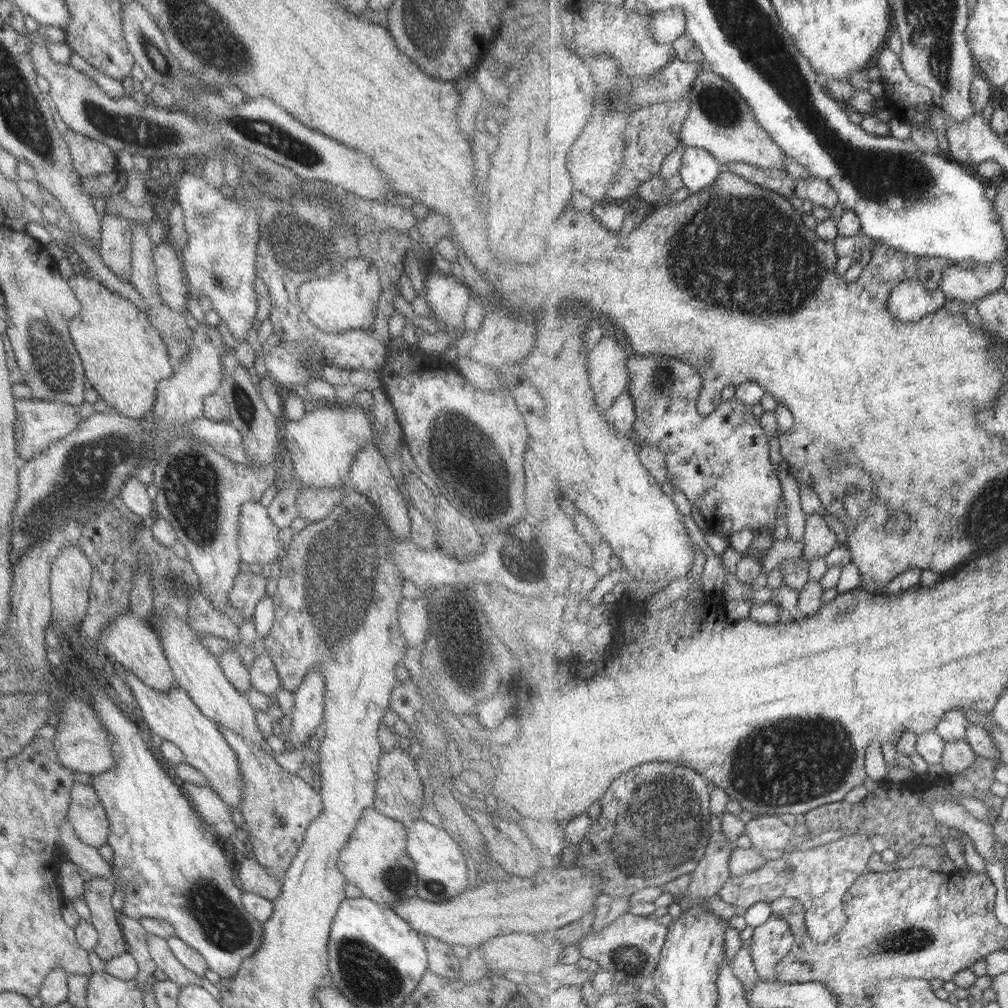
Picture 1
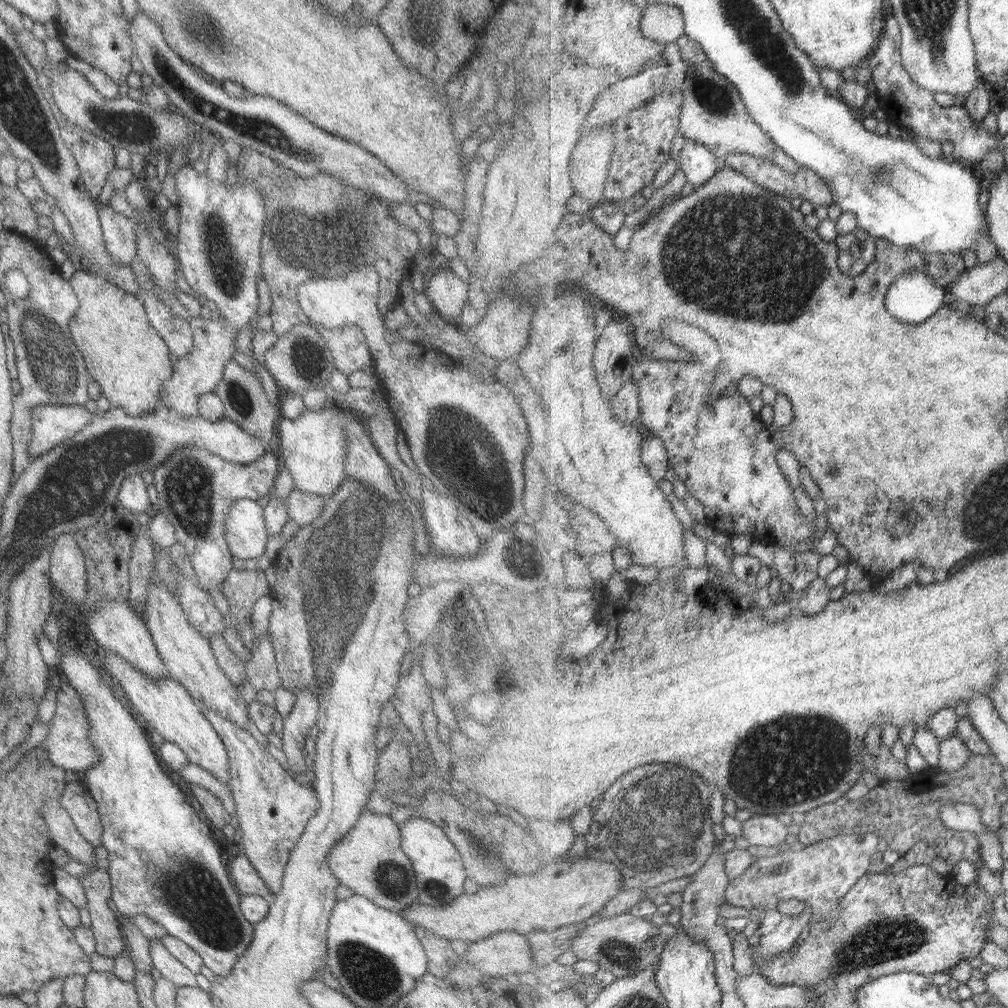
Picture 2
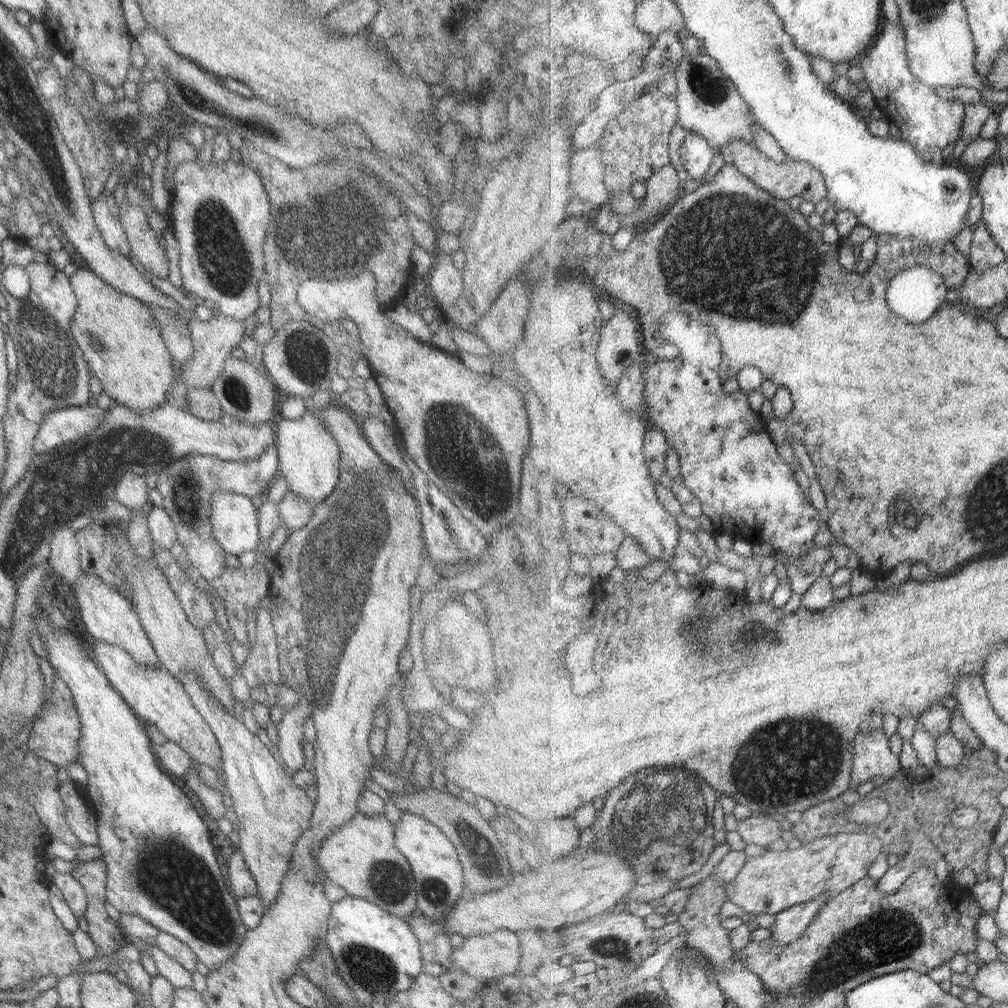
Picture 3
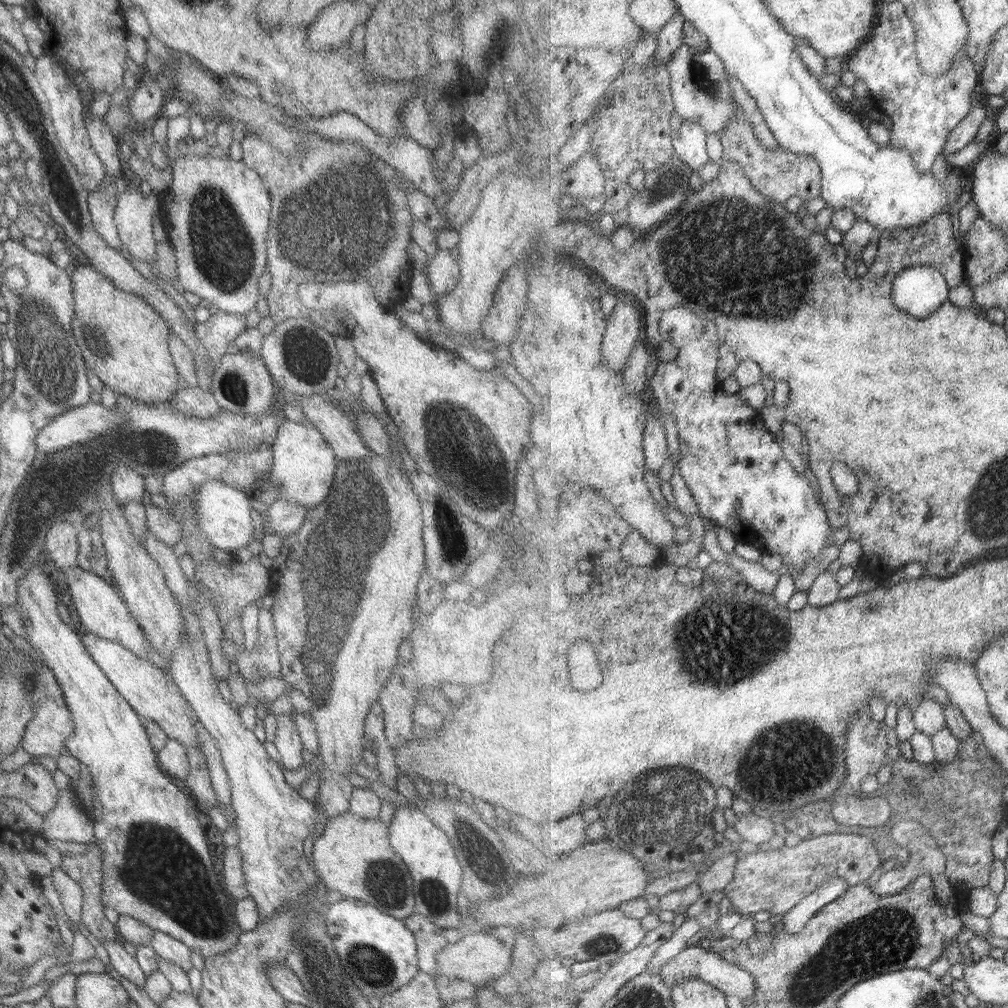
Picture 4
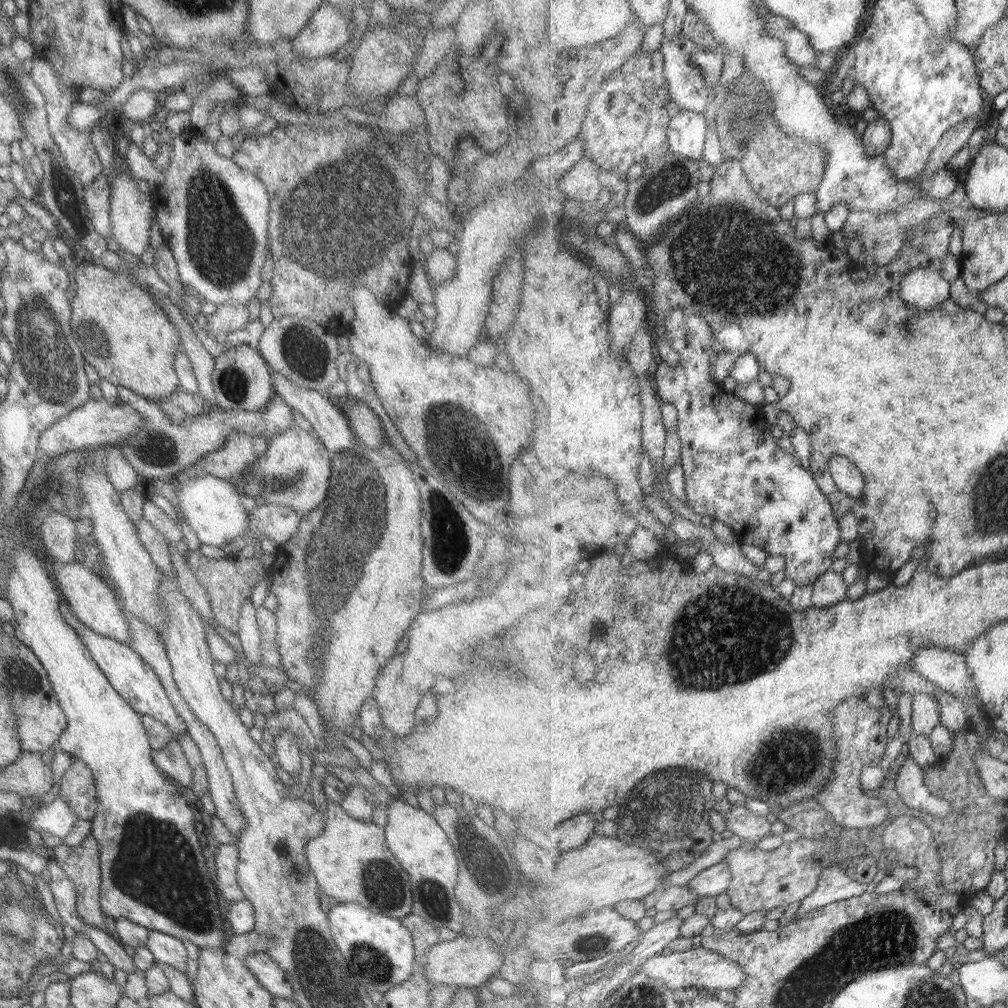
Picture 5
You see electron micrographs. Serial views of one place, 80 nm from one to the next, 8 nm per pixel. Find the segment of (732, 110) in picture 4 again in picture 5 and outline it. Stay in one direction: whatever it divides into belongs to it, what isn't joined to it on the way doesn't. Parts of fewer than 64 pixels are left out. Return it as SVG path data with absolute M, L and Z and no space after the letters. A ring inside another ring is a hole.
M684 32L665 38L659 52L665 58L666 77L670 82L672 100L680 111L702 114L709 106L713 90L720 87L719 78L723 74L723 55L712 53L691 40Z

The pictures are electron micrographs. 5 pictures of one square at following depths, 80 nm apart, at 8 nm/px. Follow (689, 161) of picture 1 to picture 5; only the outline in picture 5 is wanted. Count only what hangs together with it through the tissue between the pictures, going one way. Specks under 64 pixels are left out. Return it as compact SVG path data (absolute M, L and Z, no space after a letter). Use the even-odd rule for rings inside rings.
M680 111L667 129L670 151L701 162L707 138L707 120L702 114Z

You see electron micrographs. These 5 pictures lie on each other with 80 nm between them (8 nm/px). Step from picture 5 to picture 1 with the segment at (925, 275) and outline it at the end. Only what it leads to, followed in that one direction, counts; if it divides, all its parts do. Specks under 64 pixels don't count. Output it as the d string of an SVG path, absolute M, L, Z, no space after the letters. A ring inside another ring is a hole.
M916 278L902 282L888 300L889 310L903 322L913 322L943 309L948 296L939 288L930 290Z

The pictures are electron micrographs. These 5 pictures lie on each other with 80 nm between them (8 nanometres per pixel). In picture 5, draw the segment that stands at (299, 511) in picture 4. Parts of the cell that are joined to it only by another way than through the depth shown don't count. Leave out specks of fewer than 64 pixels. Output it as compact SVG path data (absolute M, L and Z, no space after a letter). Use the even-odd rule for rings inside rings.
M257 503L255 508L248 511L245 532L219 549L232 557L247 541L251 541L253 532L259 534L260 538L271 539L277 546L285 544L296 531L300 515L283 505Z

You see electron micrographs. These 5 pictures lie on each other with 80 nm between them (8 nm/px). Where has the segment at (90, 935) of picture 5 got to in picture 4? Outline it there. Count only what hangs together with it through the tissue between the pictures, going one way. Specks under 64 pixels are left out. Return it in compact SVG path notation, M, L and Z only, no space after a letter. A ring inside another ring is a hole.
M106 940L106 942L101 942L101 945L108 954L110 962L109 968L112 970L113 974L116 977L122 976L127 982L135 984L137 988L142 990L146 976L138 967L135 958L131 957L131 955L123 949L121 943Z

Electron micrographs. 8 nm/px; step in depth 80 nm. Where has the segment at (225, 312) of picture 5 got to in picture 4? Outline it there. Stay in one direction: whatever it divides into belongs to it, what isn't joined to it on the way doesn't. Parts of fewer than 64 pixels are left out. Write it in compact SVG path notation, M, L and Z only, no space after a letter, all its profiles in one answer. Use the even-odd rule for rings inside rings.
M212 314L202 325L194 327L194 333L206 350L208 364L215 364L226 353L228 342L246 329L244 315Z

